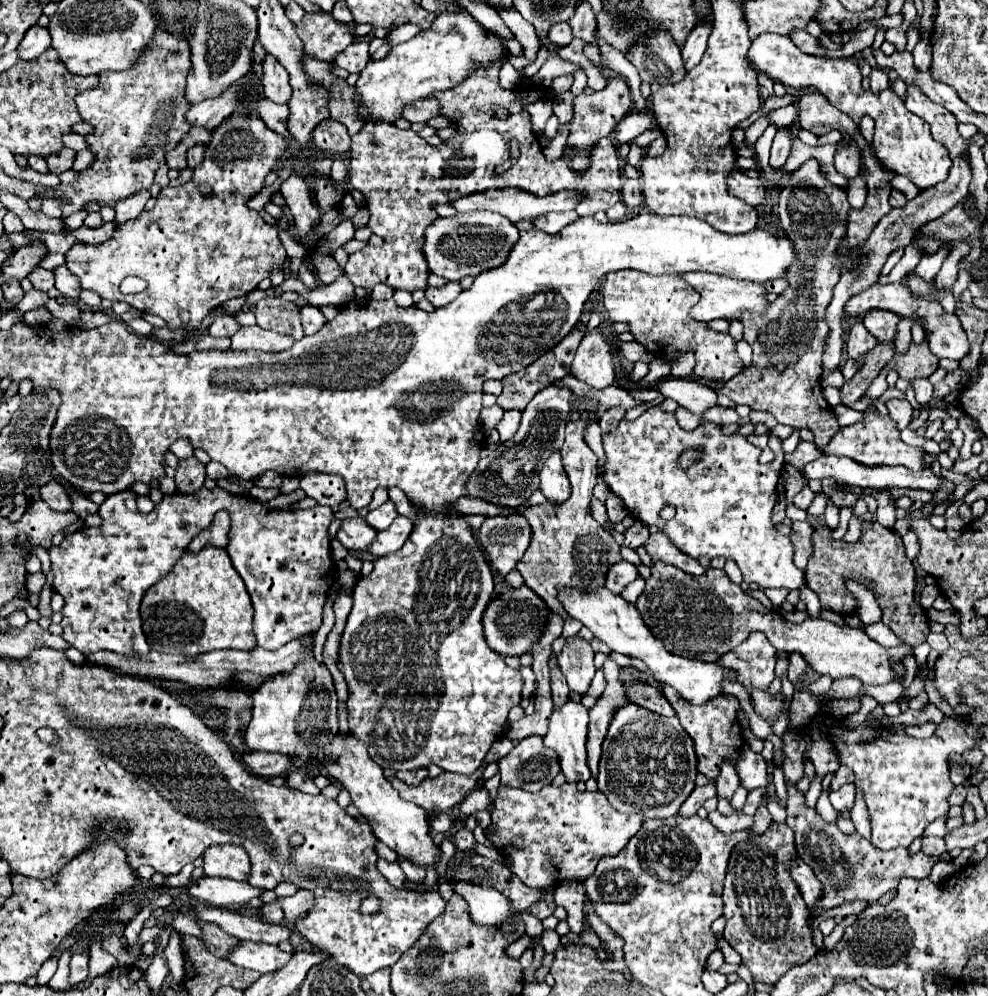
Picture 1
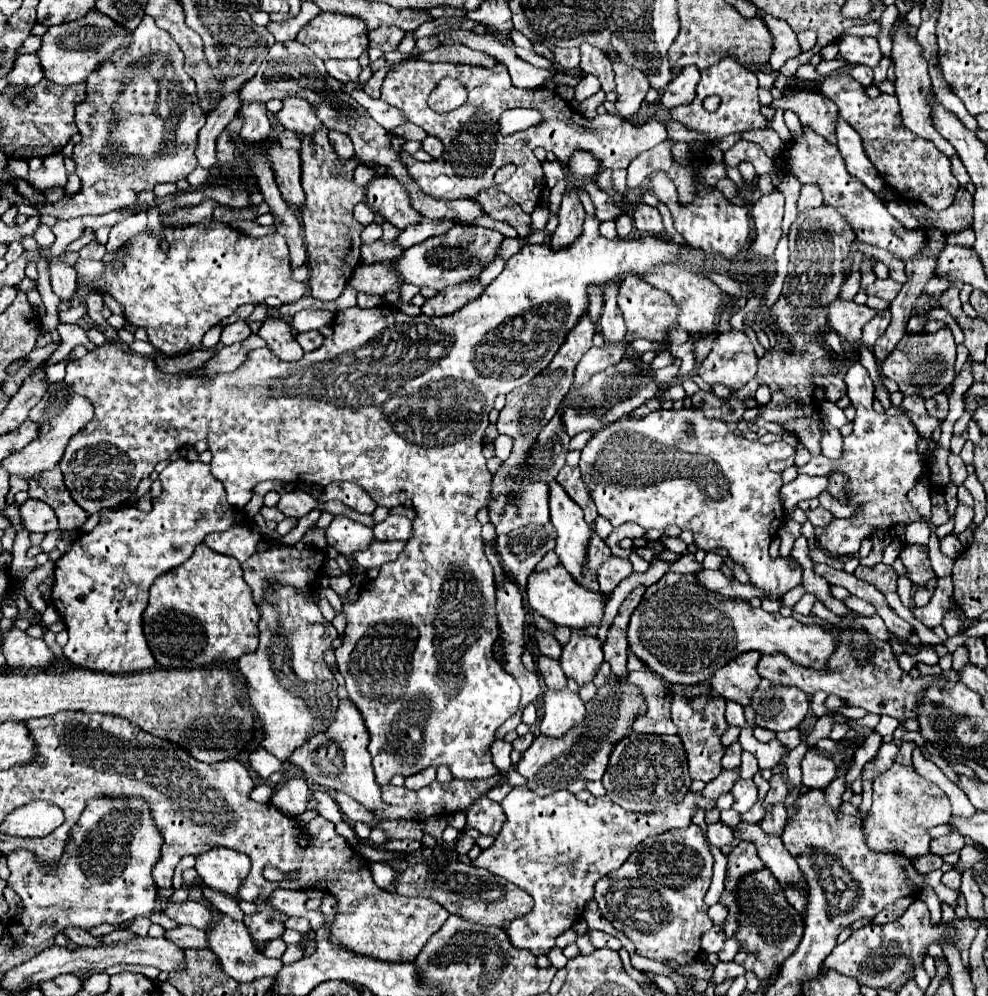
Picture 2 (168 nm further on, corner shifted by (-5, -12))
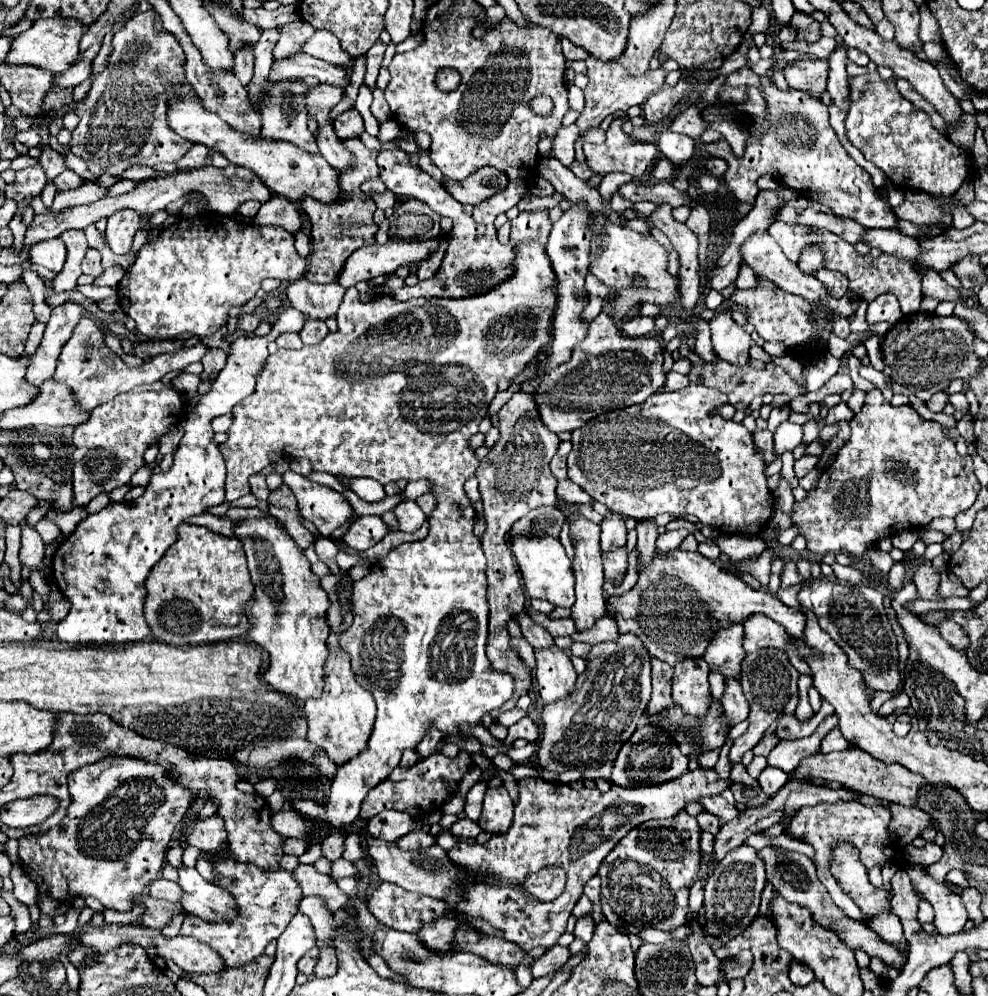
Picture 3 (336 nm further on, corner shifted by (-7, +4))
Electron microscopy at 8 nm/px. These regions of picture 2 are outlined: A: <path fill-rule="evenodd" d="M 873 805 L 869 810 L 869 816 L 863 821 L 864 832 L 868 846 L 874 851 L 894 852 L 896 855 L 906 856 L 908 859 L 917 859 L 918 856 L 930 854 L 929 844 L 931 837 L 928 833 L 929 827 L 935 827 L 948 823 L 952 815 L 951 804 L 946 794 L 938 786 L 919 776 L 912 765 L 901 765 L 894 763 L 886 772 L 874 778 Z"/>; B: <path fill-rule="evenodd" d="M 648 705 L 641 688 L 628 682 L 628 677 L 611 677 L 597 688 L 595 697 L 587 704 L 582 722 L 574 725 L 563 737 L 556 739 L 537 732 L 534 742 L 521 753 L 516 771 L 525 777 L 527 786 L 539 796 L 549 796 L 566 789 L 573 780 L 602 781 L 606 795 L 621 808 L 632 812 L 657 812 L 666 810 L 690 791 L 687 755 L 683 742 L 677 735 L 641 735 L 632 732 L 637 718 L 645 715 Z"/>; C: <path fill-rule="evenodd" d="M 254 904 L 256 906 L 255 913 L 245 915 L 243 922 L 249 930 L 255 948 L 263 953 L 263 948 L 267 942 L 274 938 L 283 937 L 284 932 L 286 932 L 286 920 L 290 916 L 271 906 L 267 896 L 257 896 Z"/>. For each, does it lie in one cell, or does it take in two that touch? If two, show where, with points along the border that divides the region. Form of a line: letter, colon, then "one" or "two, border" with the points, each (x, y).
A: one
B: two, border (631, 730), (628, 735), (614, 746), (608, 758), (602, 780)
C: one

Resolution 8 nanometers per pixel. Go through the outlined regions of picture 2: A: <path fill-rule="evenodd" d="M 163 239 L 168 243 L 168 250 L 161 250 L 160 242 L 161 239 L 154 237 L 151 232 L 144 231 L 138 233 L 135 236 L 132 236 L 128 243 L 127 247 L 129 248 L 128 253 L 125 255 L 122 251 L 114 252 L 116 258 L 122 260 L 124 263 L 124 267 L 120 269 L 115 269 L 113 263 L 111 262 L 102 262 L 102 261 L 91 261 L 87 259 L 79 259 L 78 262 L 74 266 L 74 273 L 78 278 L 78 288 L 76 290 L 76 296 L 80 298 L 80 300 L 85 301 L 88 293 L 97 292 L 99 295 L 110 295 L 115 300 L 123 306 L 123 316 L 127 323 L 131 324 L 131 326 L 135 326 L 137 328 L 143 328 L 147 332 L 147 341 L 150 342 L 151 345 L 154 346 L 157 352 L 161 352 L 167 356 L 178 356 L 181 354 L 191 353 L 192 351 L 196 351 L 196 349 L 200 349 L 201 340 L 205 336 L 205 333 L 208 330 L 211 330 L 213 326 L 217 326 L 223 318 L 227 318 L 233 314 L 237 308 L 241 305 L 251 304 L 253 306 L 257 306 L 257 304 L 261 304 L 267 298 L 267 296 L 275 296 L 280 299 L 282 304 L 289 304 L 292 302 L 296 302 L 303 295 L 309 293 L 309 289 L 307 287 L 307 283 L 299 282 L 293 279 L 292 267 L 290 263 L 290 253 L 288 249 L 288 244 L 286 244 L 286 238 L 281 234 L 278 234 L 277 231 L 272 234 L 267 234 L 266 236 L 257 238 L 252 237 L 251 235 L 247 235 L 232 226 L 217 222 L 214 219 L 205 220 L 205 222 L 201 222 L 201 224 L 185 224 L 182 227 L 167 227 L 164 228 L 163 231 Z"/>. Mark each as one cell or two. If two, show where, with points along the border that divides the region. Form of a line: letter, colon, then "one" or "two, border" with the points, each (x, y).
A: one

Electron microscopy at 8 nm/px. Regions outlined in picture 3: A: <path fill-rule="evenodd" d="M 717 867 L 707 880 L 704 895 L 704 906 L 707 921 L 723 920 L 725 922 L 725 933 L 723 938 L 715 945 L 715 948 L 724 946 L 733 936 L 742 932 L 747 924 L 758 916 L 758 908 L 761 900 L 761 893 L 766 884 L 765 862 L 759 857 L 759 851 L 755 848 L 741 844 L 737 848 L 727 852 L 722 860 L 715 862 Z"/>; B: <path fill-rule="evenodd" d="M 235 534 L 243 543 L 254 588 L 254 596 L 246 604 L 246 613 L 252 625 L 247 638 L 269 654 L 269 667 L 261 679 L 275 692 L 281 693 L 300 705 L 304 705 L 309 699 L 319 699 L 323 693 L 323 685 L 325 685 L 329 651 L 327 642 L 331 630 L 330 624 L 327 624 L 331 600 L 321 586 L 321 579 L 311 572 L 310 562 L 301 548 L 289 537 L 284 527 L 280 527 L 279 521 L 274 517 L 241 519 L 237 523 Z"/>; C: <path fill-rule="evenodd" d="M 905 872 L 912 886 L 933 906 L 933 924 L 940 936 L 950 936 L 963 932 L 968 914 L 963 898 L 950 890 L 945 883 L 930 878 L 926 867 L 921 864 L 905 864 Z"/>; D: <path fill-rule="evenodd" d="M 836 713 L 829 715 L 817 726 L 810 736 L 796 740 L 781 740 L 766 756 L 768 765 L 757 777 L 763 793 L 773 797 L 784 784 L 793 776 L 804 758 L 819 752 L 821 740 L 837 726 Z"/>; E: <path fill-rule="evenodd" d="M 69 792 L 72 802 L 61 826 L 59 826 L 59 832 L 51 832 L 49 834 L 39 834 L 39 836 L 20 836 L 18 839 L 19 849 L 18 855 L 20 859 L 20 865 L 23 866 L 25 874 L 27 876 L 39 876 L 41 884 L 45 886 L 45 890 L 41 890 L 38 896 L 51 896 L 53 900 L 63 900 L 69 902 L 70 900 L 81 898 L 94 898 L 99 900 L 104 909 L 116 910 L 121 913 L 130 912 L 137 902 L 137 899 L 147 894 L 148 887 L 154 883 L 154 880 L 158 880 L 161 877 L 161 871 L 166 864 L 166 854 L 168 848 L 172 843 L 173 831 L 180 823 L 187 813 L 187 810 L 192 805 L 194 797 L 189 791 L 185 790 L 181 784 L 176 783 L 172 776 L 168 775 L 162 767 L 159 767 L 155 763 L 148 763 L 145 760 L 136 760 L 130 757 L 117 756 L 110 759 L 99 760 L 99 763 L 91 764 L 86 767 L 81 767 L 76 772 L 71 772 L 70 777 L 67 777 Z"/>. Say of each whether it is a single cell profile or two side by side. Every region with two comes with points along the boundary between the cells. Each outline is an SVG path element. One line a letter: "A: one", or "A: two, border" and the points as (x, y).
A: one
B: one
C: one
D: two, border (767, 765), (779, 767), (791, 776)
E: one

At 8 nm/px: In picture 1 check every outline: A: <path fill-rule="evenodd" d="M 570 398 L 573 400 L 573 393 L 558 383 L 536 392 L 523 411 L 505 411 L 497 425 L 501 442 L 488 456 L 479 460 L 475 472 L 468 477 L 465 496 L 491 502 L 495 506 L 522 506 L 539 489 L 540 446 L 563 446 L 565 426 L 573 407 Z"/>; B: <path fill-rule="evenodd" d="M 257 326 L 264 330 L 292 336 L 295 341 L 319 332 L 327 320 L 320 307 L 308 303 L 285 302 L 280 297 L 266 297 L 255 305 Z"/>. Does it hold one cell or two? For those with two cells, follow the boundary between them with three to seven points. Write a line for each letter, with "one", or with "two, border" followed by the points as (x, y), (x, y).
A: two, border (523, 411), (517, 430), (509, 439), (501, 442)
B: two, border (300, 304), (300, 322), (305, 334)

